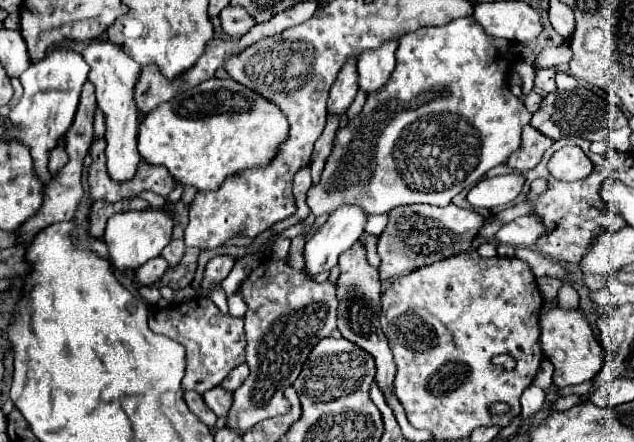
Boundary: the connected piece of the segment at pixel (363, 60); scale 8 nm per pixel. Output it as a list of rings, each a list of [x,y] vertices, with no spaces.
[[[386,39],[382,41],[380,47],[366,49],[358,57],[358,75],[360,75],[358,87],[362,91],[372,93],[388,81],[396,61],[396,49],[398,49],[398,39]]]

